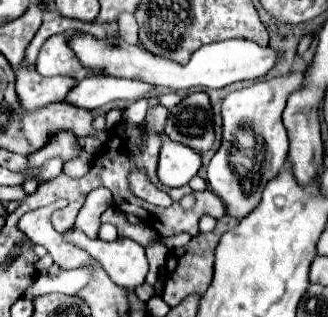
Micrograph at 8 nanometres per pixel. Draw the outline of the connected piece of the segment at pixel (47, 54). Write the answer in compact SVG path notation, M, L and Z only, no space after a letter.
M67 30L65 34L53 34L45 40L39 58L37 58L37 72L41 76L73 76L73 80L81 82L87 76L101 76L101 72L89 72L89 68L81 68L77 56L69 48L69 36L81 30Z

